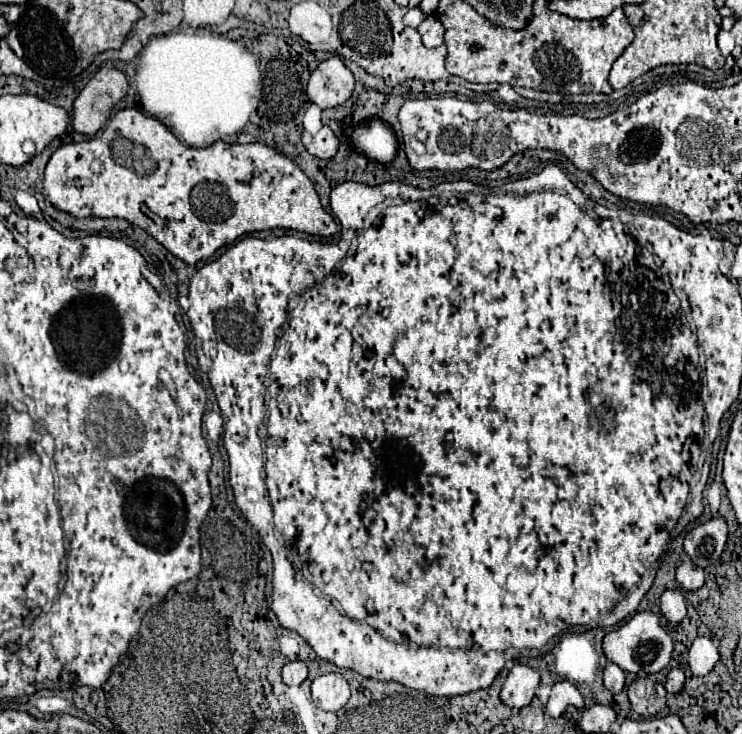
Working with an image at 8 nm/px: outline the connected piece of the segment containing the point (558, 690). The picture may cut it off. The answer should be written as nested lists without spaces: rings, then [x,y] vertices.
[[[559,681],[553,685],[553,691],[551,691],[551,697],[547,701],[547,711],[551,717],[559,717],[565,713],[567,707],[577,707],[577,709],[583,709],[585,701],[583,701],[583,695],[579,693],[579,689],[575,687],[575,683],[571,681]]]

